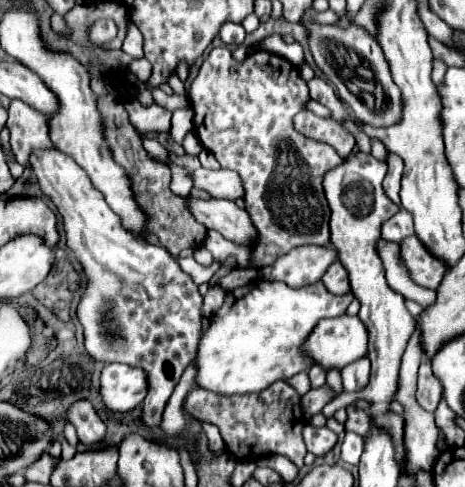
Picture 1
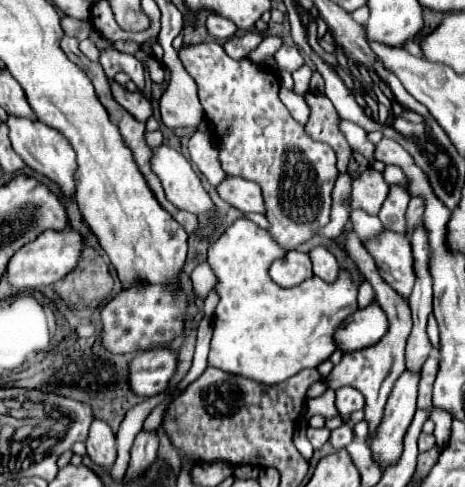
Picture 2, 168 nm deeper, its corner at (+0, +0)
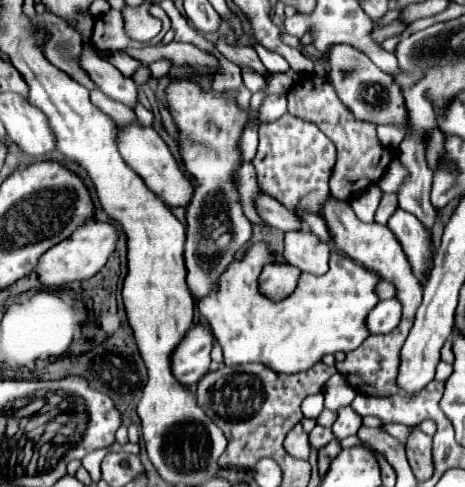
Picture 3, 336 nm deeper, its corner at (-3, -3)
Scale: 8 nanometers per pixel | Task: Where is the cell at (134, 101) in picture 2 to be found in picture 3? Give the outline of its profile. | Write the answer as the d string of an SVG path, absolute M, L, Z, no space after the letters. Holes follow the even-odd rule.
M82 50L80 66L88 72L88 76L98 84L98 88L112 100L134 108L138 104L138 86L132 78L126 78L118 68L114 68L106 58L96 54L96 50Z

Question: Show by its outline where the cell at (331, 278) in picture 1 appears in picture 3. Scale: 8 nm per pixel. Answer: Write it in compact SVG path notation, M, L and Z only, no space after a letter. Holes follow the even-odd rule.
M286 232L284 260L302 272L322 276L328 272L330 248L310 232Z

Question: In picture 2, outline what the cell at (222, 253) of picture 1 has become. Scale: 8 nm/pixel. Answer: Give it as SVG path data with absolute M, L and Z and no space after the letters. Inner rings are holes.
M239 219L235 221L213 245L209 245L209 267L213 269L217 283L213 291L219 295L219 303L213 315L213 339L209 349L209 365L223 369L233 375L241 375L265 385L281 383L295 373L299 373L305 367L317 367L329 355L337 349L335 343L335 331L345 321L347 315L351 315L357 305L357 291L359 281L351 279L351 273L347 269L341 269L339 279L335 283L327 283L319 277L305 279L303 283L283 289L269 277L269 265L275 260L283 258L285 251L271 239L271 235L263 229L259 229L253 221Z

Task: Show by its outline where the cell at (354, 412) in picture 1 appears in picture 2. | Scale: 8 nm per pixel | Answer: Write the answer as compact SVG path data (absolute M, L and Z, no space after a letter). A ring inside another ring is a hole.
M343 423L343 425L337 427L335 431L331 431L329 443L331 443L335 449L343 449L343 447L347 447L347 443L351 443L351 441L353 441L351 423Z

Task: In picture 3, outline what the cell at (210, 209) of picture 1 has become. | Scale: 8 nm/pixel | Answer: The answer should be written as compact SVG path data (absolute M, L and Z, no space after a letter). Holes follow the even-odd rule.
M142 124L120 128L120 154L134 168L134 172L138 172L144 178L148 188L154 194L158 194L170 208L188 208L194 196L192 176L184 172L180 162L170 152L168 144L160 138L160 134L154 128L146 128Z

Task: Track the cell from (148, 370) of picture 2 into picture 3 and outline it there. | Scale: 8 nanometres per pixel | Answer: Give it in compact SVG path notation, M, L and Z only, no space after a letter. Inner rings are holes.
M202 324L192 326L170 356L172 376L184 386L198 382L210 366L210 350L212 332Z

